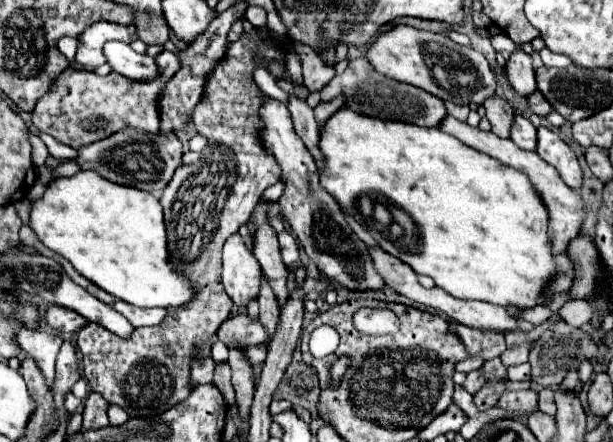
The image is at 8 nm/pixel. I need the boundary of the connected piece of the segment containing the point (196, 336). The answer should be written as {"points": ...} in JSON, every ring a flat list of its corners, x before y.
{"points":[[255,27,249,33,243,33,235,43,227,43,225,59,217,63,207,91,203,99,193,109,193,123,199,135,207,139,207,147,201,151,201,161,193,165,185,165,175,171,169,185,163,189,161,205,165,211,165,227,167,227,167,241,169,241,169,255,175,267,185,273,189,279,193,279,193,285,197,285,197,295,191,303,183,307,169,307,167,317,157,327,139,327,133,331,131,339,121,339,109,333,105,327,97,323,89,323,83,327,77,335,77,347,83,353,83,367,85,367,85,379,89,387,105,397,107,403,119,405,127,409,131,417,149,417,157,409,171,409,179,401,187,399,193,385,189,381,191,371,191,353,193,345,201,345,201,353,207,355,211,347,207,341,217,333,219,325,225,321,225,317,231,315,233,301,225,293,225,287,221,285,221,249,223,243,239,231,241,225,245,225,263,195,263,191,271,185,275,185,281,179,281,167,271,157,271,153,265,153,265,147,261,145,259,133,261,133,261,117,259,109,265,103,265,95,259,91,259,87,253,81,255,71,255,57,259,55,263,59,263,65,269,69,269,63,285,63,285,55,279,47,267,45,261,37,261,31]]}

